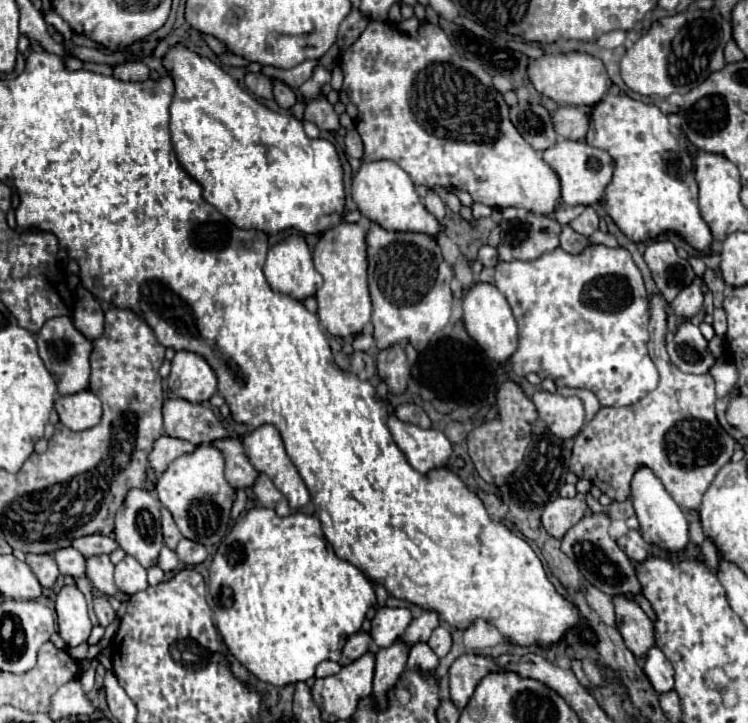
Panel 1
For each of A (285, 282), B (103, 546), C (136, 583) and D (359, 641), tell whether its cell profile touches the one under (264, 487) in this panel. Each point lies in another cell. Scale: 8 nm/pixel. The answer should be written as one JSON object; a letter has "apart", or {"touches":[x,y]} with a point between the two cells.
{"A":"apart","B":"apart","C":"apart","D":"apart"}

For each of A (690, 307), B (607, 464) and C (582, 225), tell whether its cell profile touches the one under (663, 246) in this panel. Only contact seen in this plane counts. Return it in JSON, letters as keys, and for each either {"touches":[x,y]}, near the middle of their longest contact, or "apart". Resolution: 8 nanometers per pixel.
{"A":{"touches":[682,289]},"B":{"touches":[663,295]},"C":"apart"}

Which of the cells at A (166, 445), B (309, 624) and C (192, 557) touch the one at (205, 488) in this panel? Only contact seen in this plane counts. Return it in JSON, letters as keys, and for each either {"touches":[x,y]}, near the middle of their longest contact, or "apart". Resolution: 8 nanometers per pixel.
{"A":{"touches":[175,459]},"B":{"touches":[224,535]},"C":{"touches":[196,542]}}

